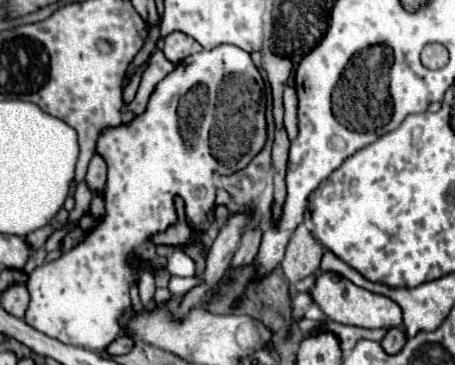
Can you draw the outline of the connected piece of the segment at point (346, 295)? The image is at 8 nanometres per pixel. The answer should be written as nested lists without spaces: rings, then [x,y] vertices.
[[[319,271],[315,289],[311,293],[313,293],[315,303],[321,307],[325,317],[331,321],[337,321],[343,325],[365,327],[365,329],[381,329],[381,327],[393,329],[393,327],[403,325],[403,311],[393,299],[379,295],[379,293],[373,293],[373,291],[367,291],[363,287],[357,287],[355,283],[351,283],[343,275],[337,275],[331,271],[327,271],[327,273]]]

